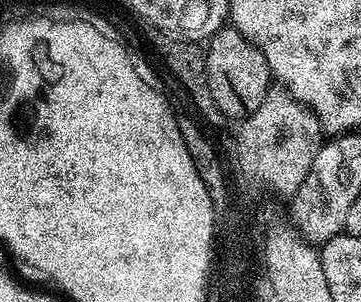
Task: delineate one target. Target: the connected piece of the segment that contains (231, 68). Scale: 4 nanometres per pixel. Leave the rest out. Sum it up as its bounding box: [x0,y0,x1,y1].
[206,26,273,122]

